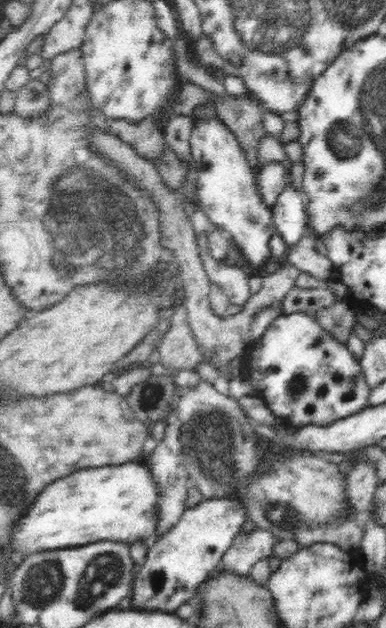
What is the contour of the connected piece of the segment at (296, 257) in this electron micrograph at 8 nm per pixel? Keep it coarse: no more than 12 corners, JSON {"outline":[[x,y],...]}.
{"outline":[[306,223],[288,251],[292,264],[318,280],[334,270],[326,254],[316,252]]}

